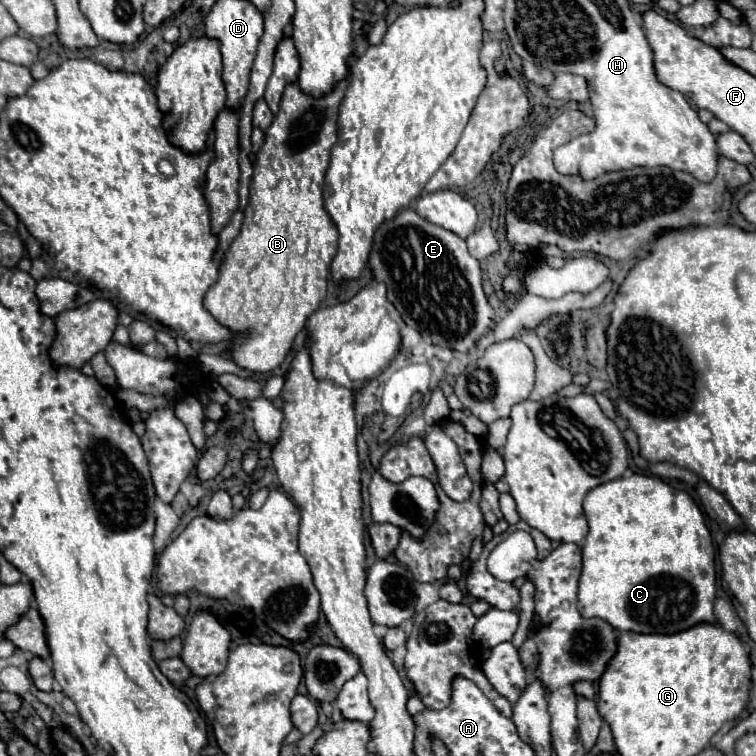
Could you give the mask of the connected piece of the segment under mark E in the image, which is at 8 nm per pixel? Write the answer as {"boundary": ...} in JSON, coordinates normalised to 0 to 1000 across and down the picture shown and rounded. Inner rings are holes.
{"boundary":[[[533,276],[522,290],[509,292],[499,303],[496,324],[488,337],[488,351],[496,361],[496,369],[512,377],[512,393],[525,406],[533,425],[541,433],[552,435],[562,448],[570,448],[570,454],[581,459],[594,459],[607,467],[618,467],[628,462],[628,454],[639,443],[644,443],[644,438],[649,438],[655,411],[639,385],[634,345],[620,337],[618,321],[610,313],[589,306],[586,300],[570,298],[549,279]]]}

